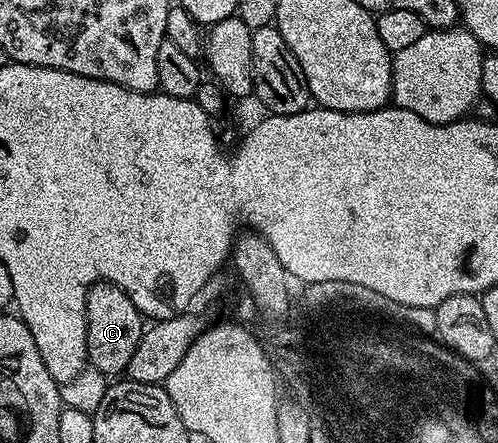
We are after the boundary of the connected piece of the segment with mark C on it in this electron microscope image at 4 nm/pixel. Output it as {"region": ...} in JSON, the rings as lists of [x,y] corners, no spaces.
{"region":[[[97,281],[86,296],[86,356],[93,368],[105,375],[125,374],[128,359],[136,351],[144,332],[144,318],[132,303],[130,296],[111,281]]]}

